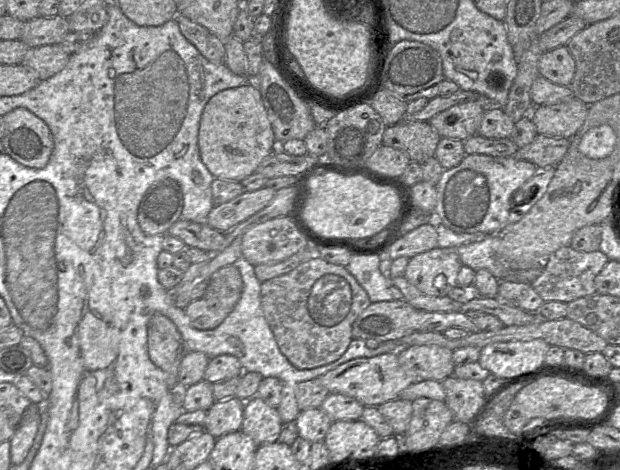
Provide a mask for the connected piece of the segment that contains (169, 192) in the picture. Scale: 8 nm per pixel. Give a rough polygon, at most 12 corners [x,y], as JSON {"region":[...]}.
{"region":[[165,178],[145,192],[137,212],[146,235],[168,233],[181,215],[182,190]]}

